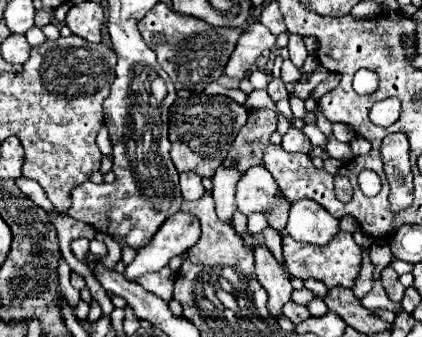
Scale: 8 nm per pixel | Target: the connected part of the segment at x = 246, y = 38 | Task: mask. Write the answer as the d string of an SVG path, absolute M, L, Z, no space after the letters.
M261 22L251 24L239 36L239 42L237 42L233 54L227 62L227 66L223 68L223 76L241 80L245 76L245 72L255 64L255 60L263 54L263 50L269 50L273 46L275 46L275 36Z

